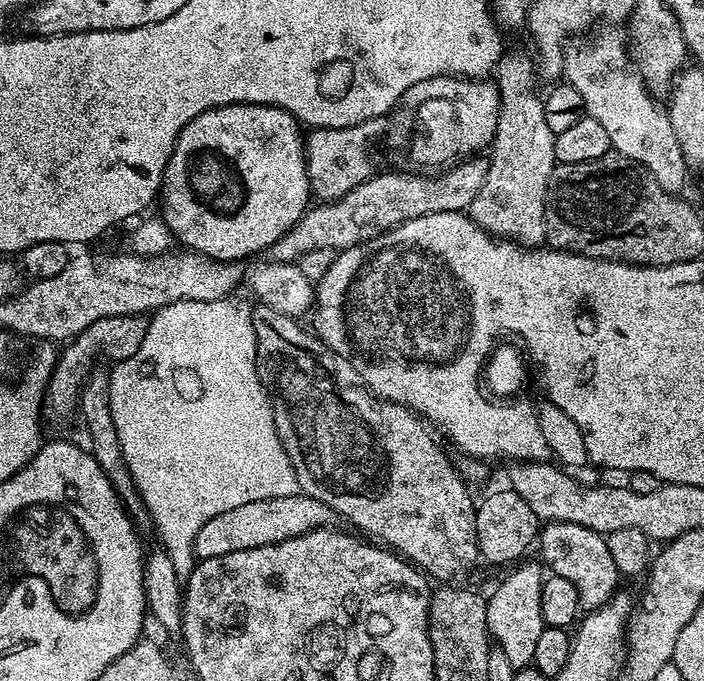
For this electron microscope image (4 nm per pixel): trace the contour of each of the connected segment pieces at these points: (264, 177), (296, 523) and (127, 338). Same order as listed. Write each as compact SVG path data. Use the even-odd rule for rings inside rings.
M227 104L221 108L211 108L198 118L194 118L182 129L184 140L176 140L173 154L176 160L170 160L164 171L164 182L160 186L159 199L164 200L162 219L168 225L173 237L180 240L187 249L202 253L218 261L243 261L243 256L252 256L255 252L268 250L276 240L286 235L303 218L310 202L308 186L308 167L304 161L305 137L300 136L302 125L296 117L281 108L271 108L268 104ZM196 148L220 148L220 152L228 152L236 164L240 164L240 172L244 172L244 180L248 180L248 204L244 204L244 212L236 216L236 220L216 220L216 216L208 216L200 204L192 204L192 196L188 196L188 184L184 184L184 164L188 164L188 156L196 152Z
M299 492L286 498L263 499L245 506L234 507L223 514L215 515L202 526L193 544L193 551L199 559L222 557L239 550L257 549L258 546L281 544L292 537L314 529L331 527L334 513L332 508L317 499Z
M131 315L106 317L86 327L75 337L63 345L62 351L56 357L52 368L52 376L48 379L48 387L44 390L42 412L48 416L68 416L77 411L77 400L81 388L92 370L97 367L100 352L111 362L119 362L130 358L142 346L142 338L146 338L149 317L147 315Z

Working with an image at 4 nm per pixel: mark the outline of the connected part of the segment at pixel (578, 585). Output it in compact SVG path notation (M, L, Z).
M554 521L541 527L539 548L543 567L553 576L568 579L574 590L578 590L581 609L601 608L617 595L619 588L616 587L622 583L622 577L618 566L614 566L614 557L610 555L610 546L603 535L574 522Z

